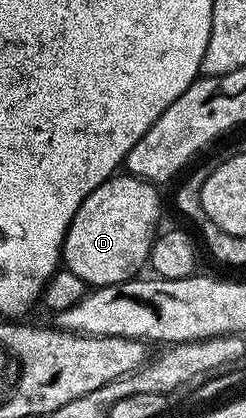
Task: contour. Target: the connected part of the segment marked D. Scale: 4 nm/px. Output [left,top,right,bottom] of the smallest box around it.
[62,173,160,288]

